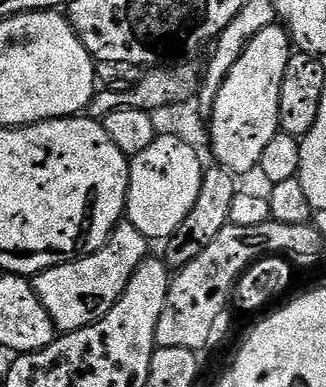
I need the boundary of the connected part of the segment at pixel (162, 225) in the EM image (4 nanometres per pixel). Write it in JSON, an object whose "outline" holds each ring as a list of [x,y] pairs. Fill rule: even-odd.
{"outline":[[[171,135],[157,137],[149,147],[143,148],[143,152],[139,152],[129,163],[129,191],[125,201],[127,220],[131,224],[135,224],[135,228],[139,228],[139,232],[143,232],[143,236],[147,239],[164,240],[169,238],[175,232],[175,228],[179,228],[179,224],[183,224],[187,212],[191,212],[191,208],[195,208],[202,173],[199,156],[190,145],[183,144],[182,140]]]}

